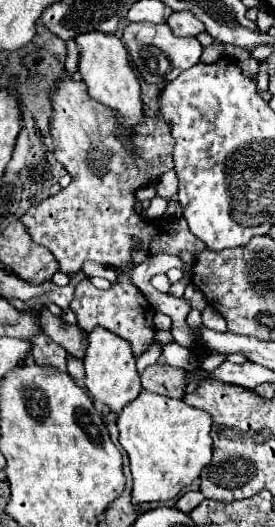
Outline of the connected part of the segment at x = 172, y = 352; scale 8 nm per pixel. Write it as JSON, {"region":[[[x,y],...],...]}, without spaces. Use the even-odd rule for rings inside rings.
{"region":[[[169,341],[169,343],[163,345],[163,357],[173,367],[181,367],[185,371],[193,371],[197,367],[195,355],[189,349],[181,347],[177,341]]]}

